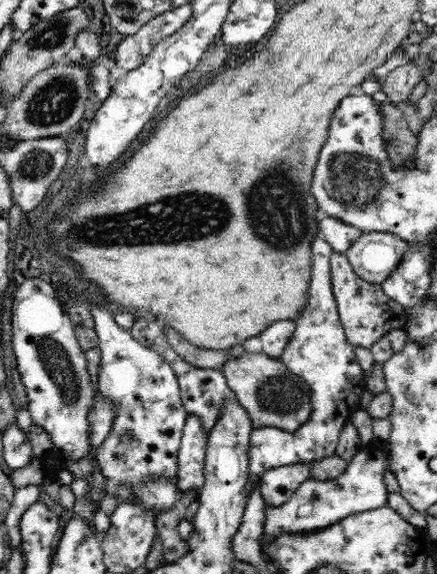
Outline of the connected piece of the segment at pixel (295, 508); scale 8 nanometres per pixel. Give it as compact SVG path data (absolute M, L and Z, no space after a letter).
M374 440L369 445L361 446L355 452L343 474L337 478L304 480L285 504L267 505L265 508L265 524L263 524L263 534L260 540L261 549L271 549L275 544L275 536L283 532L318 531L327 525L343 520L346 516L384 507L387 504L389 490L383 481L383 472L389 469L389 464L389 444Z

